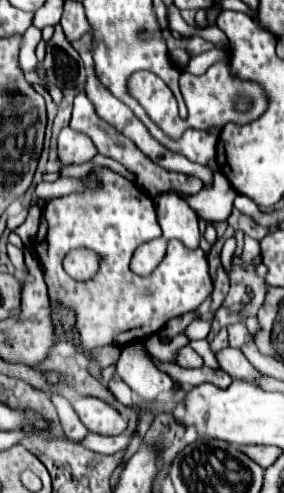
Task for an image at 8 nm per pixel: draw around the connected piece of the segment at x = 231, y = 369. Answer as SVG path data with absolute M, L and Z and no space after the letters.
M223 348L215 352L215 358L219 362L219 368L225 370L231 378L239 378L239 380L247 380L257 384L263 374L259 370L253 368L253 364L245 358L245 354L241 354L241 350L237 348Z

